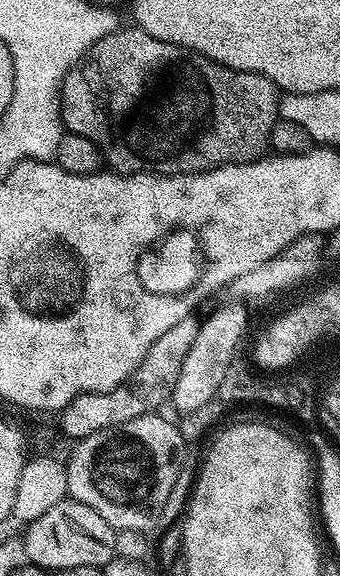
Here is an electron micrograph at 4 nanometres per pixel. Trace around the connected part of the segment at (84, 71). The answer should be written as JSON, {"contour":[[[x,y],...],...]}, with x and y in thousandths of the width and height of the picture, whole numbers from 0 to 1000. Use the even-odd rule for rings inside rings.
{"contour":[[[406,43],[382,45],[324,54],[276,75],[185,135],[174,167],[188,222],[288,252],[329,299],[391,304],[471,293],[491,300],[615,297],[674,283],[738,283],[788,260],[803,217],[821,207],[826,170],[788,132],[656,116],[629,101],[585,95],[526,75],[474,71]],[[468,227],[491,229],[468,241]]]}

